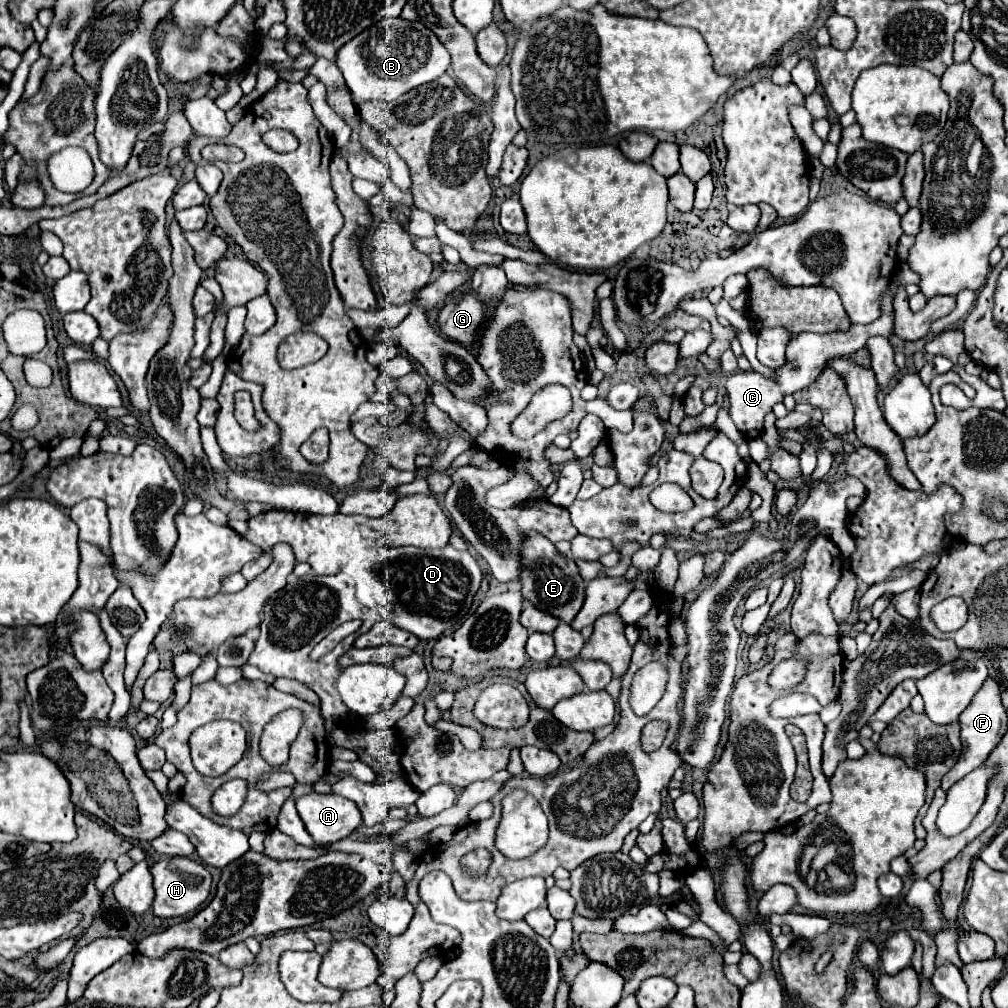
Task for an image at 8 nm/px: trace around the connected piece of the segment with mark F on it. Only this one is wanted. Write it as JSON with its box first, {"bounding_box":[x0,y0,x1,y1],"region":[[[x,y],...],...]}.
{"bounding_box":[941,677,1007,792],"region":[[[987,677],[987,681],[983,683],[983,687],[973,697],[971,705],[961,713],[959,725],[963,750],[961,759],[955,763],[955,767],[941,781],[941,789],[945,792],[947,792],[949,787],[957,783],[959,779],[963,779],[969,771],[973,771],[975,767],[979,767],[989,757],[991,749],[1001,741],[1001,737],[1007,731],[1007,715],[1005,715],[1005,709],[1001,705],[1001,683],[997,681],[997,677]]]}

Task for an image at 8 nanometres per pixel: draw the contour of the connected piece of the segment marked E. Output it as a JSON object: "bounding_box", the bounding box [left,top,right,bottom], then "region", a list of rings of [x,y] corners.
{"bounding_box":[521,535,585,623],"region":[[[529,535],[529,543],[525,543],[525,547],[525,575],[521,575],[523,597],[529,599],[537,609],[571,623],[585,603],[585,581],[579,567],[571,557],[561,555],[543,535]]]}

